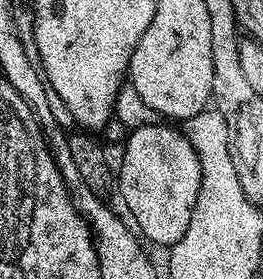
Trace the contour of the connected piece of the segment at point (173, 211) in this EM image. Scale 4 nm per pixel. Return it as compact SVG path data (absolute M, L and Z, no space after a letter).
M158 122L148 123L145 127L134 128L128 134L131 136L123 147L123 164L117 167L117 187L119 183L119 195L128 213L135 218L134 226L141 235L143 230L142 238L152 239L167 249L172 243L181 241L181 237L185 237L185 229L189 229L189 217L193 217L193 205L201 189L201 161L197 161L197 153L182 130L175 128L174 131L171 127L159 126Z

